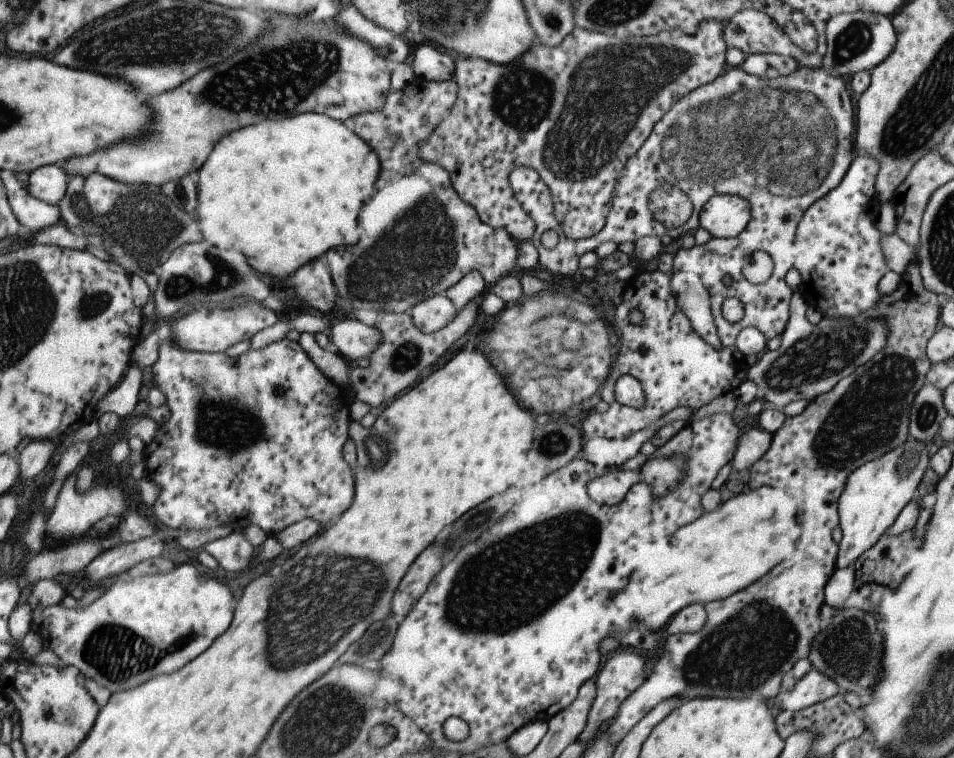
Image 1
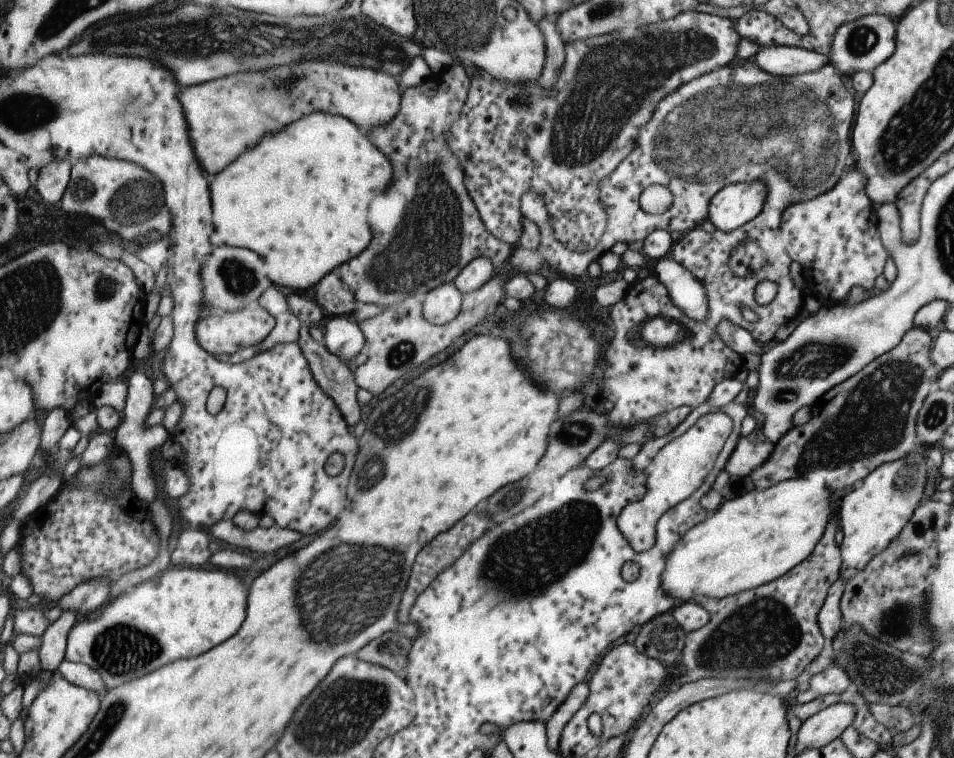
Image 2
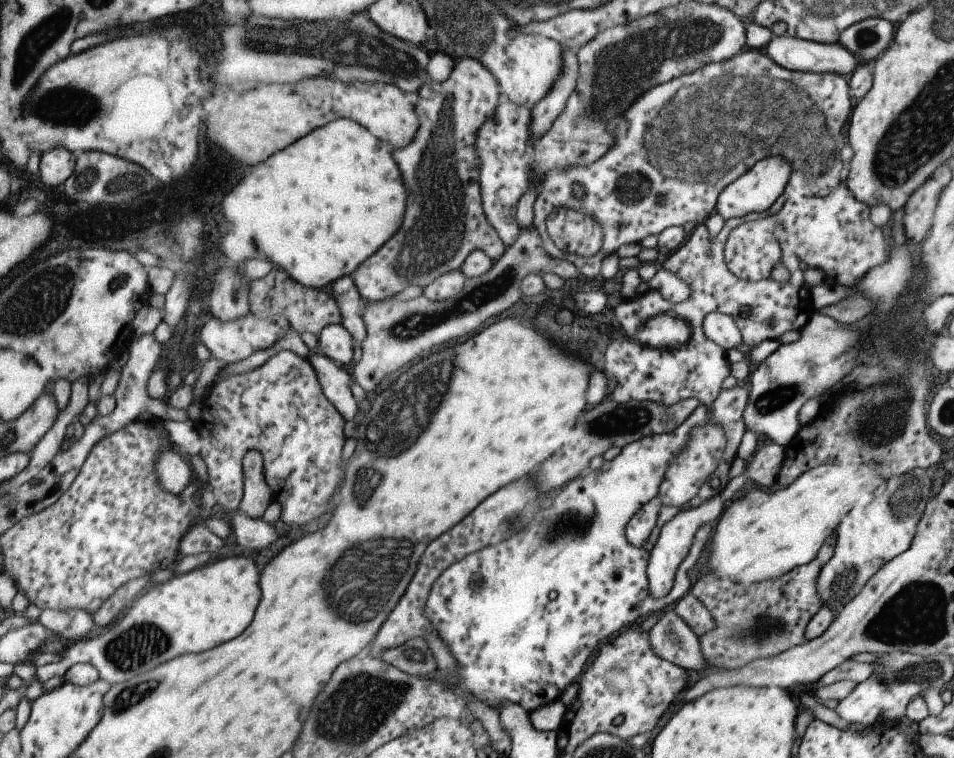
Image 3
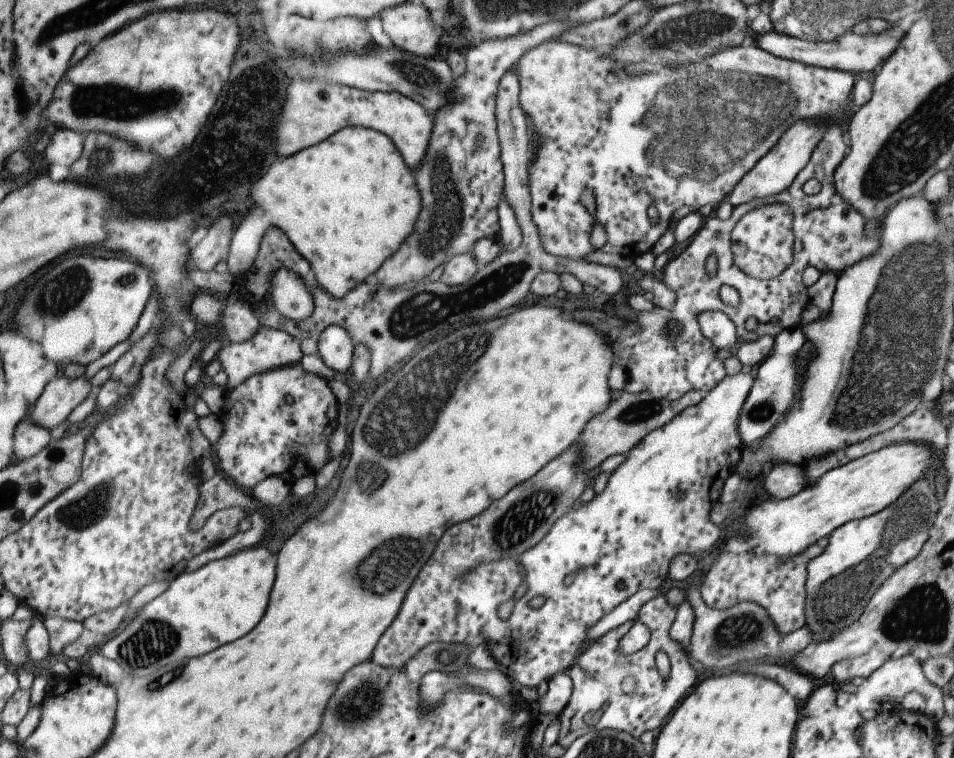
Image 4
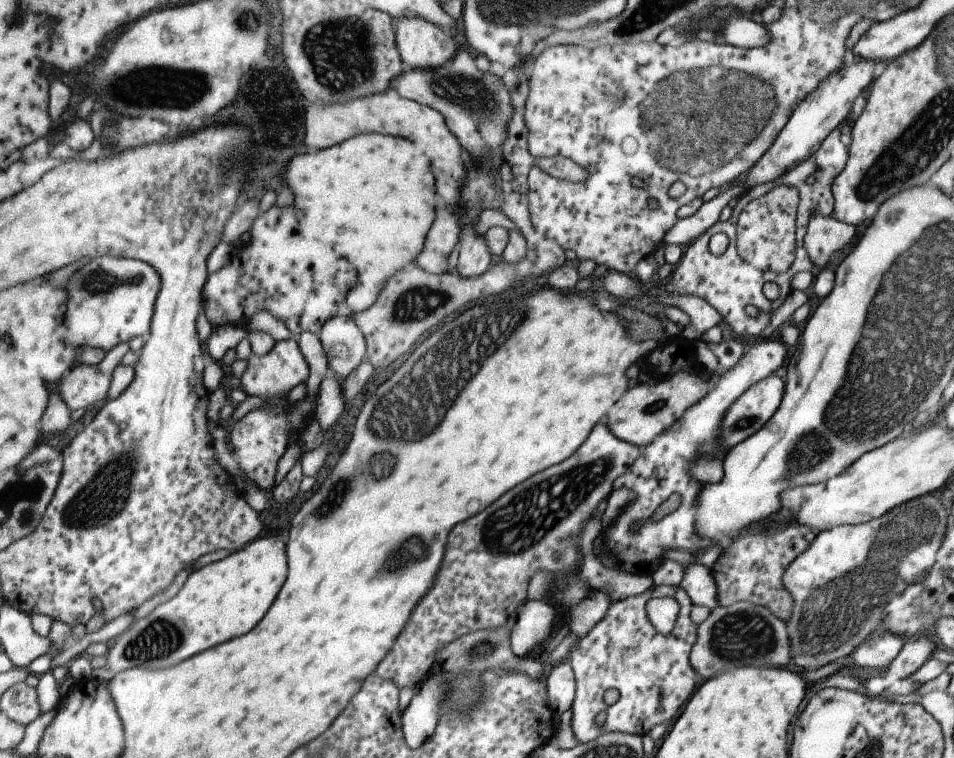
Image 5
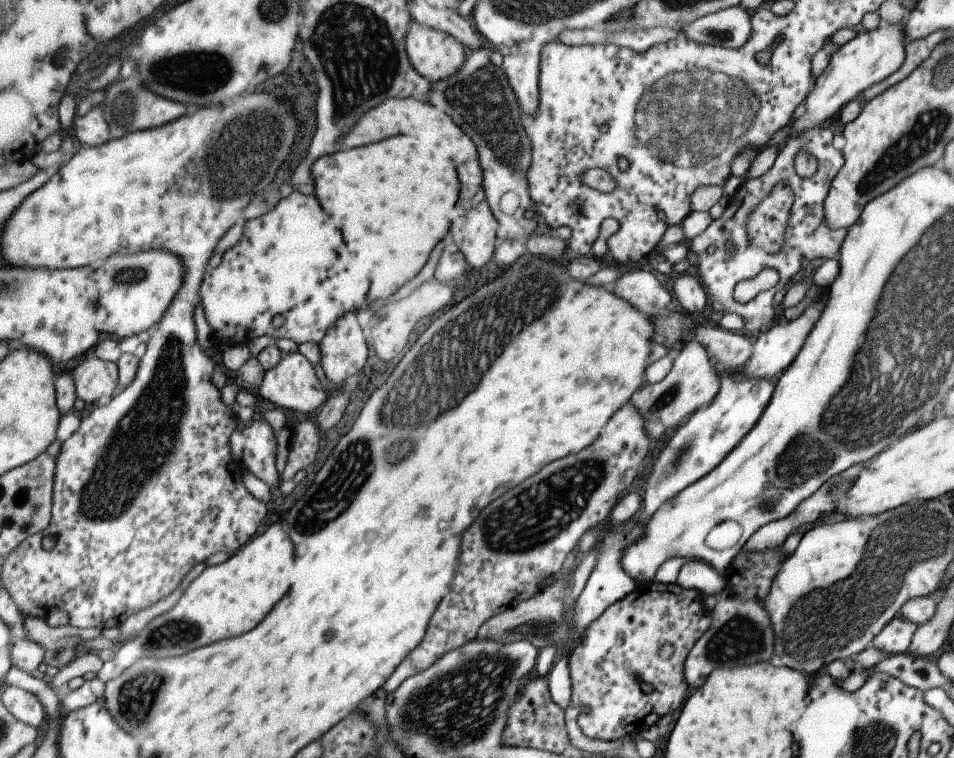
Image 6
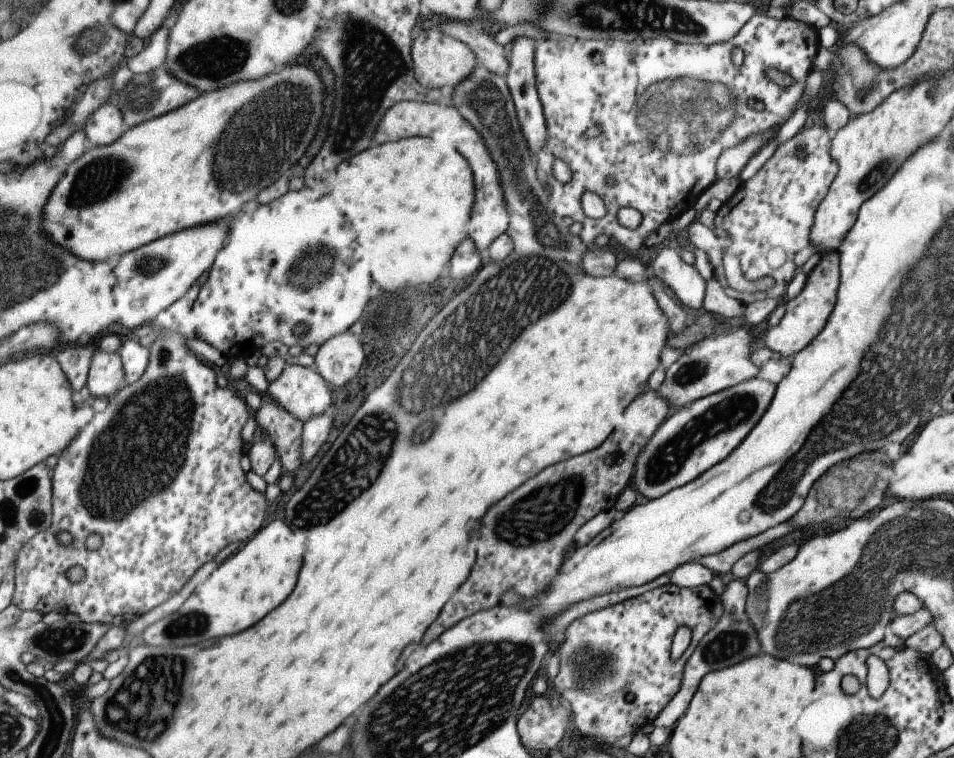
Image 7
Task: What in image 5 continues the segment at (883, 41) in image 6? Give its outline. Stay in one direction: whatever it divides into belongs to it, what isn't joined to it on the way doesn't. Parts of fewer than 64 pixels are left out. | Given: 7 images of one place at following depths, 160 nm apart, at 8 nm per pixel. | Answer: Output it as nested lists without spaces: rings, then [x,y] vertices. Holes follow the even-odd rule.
[[[848,54],[835,72],[817,83],[812,92],[794,108],[769,148],[764,150],[759,160],[749,169],[743,183],[744,190],[758,184],[772,182],[781,173],[785,173],[786,170],[797,166],[797,163],[803,162],[808,156],[811,156],[829,132],[836,129],[845,120],[855,98],[865,94],[867,88],[875,80],[873,68],[876,63],[857,55]]]

